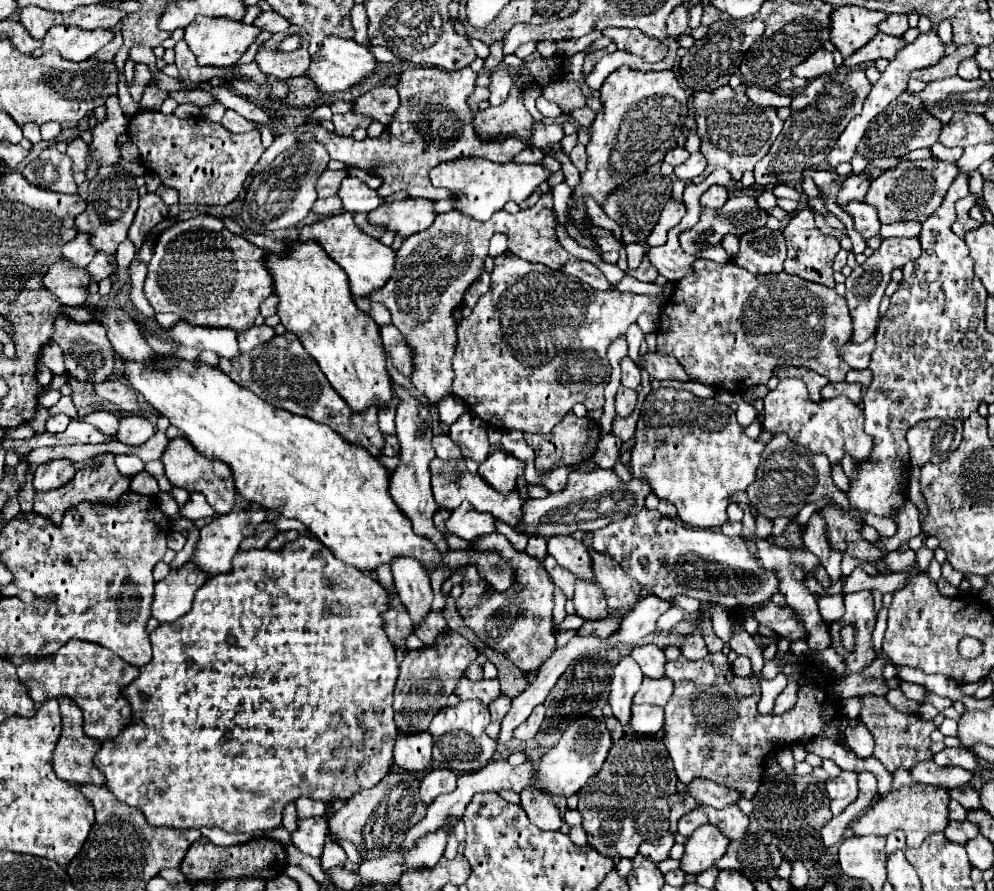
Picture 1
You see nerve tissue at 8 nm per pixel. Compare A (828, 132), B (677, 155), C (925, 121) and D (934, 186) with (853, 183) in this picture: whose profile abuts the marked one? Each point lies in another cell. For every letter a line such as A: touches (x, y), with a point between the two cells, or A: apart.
A: apart
B: apart
C: apart
D: touches (867, 190)

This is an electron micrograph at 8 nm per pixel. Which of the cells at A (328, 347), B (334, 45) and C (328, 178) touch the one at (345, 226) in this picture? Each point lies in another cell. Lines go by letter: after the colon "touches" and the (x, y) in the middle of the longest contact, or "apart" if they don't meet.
A: touches (332, 260)
B: apart
C: apart

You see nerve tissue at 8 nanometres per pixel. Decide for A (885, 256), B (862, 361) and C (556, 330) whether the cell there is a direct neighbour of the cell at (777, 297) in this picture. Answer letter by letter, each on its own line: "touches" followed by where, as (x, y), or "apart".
A: touches (850, 318)
B: touches (840, 357)
C: touches (662, 307)

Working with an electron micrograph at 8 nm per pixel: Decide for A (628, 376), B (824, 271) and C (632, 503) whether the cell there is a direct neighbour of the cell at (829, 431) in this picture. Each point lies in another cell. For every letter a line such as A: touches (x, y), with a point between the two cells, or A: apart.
A: apart
B: apart
C: apart

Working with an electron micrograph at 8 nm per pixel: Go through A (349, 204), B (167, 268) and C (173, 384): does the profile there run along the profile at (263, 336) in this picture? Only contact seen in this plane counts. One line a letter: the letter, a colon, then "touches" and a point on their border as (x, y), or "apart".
A: apart
B: touches (245, 328)
C: apart

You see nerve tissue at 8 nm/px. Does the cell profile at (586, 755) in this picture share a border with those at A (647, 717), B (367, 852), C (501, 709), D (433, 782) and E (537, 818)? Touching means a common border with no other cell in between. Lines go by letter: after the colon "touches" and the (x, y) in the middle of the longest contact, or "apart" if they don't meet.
A: apart
B: touches (414, 825)
C: apart
D: touches (445, 793)
E: touches (533, 790)

